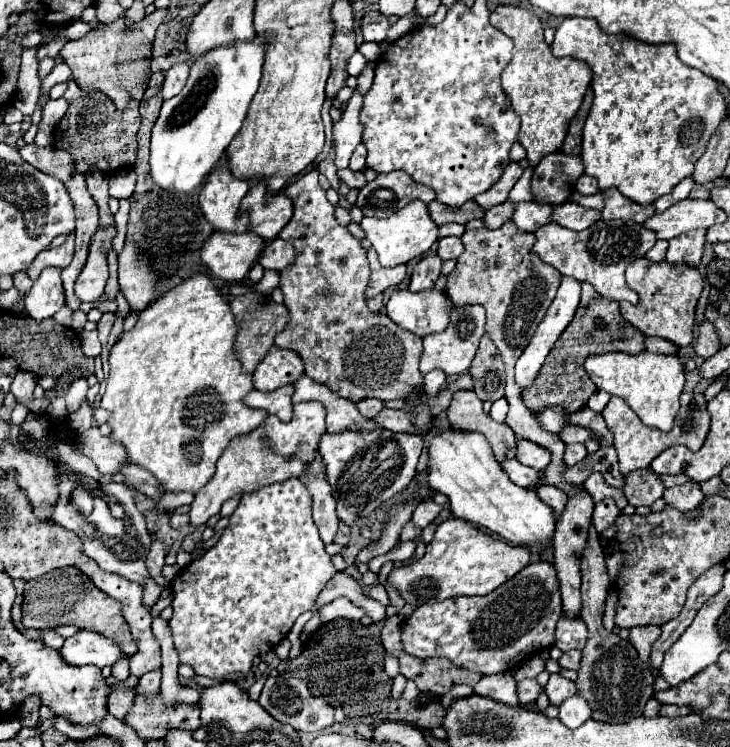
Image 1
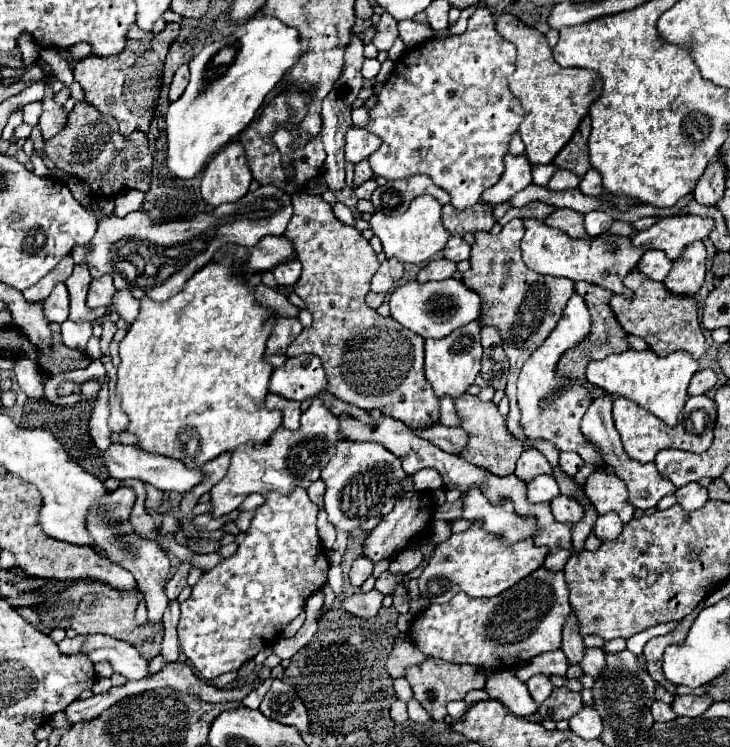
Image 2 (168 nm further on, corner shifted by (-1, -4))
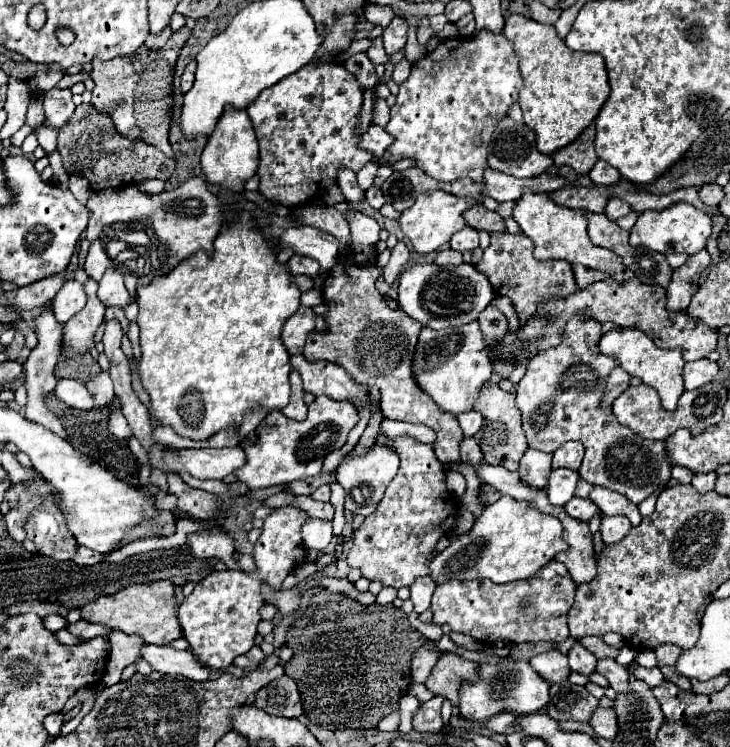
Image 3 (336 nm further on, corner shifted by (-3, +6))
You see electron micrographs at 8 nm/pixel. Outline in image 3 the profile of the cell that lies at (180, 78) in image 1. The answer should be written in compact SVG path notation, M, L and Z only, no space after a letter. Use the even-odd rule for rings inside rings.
M191 61L191 63L185 67L183 75L181 75L181 91L183 91L183 93L187 93L187 91L191 89L193 79L195 79L195 61Z

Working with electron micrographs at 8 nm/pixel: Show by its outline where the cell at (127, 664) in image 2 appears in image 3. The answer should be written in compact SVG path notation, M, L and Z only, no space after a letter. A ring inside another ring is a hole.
M145 643L139 655L153 667L153 671L159 671L163 675L183 675L193 681L205 681L211 675L207 667L195 661L191 651L177 651L173 647L159 647Z

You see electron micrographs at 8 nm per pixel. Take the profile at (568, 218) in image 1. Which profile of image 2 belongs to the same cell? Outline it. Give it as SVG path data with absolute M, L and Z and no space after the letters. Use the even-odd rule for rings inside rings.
M591 211L585 215L585 229L589 235L601 235L605 233L613 223L613 217L603 211Z

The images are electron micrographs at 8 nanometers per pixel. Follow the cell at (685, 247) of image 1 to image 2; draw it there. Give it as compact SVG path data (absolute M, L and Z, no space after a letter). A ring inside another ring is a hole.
M693 243L689 251L677 263L673 263L671 273L663 281L665 289L671 295L687 295L693 297L705 279L705 245Z

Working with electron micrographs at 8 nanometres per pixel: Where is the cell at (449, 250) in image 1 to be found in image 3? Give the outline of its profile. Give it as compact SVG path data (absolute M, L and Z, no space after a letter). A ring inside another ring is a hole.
M465 225L459 233L455 233L449 241L449 247L459 251L459 253L465 253L465 251L473 251L479 247L479 237L477 237L477 229Z

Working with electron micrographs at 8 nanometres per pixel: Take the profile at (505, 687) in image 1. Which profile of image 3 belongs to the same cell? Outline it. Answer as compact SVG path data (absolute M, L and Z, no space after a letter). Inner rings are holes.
M505 657L497 665L481 665L479 675L481 681L477 685L461 685L459 689L461 715L469 721L485 721L501 711L529 715L549 703L549 683L539 677L527 661L511 661Z

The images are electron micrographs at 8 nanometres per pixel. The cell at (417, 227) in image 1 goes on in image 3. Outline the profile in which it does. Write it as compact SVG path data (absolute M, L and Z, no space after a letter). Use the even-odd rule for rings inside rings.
M433 191L433 193L421 193L417 197L417 201L413 203L413 207L405 209L399 217L399 225L401 225L401 231L405 233L405 237L411 241L413 249L417 253L431 253L431 251L437 251L441 245L449 243L451 235L457 233L459 229L463 229L465 221L463 221L463 211L469 209L471 205L475 205L477 201L465 201L465 199L459 199L451 193L445 193L445 191Z

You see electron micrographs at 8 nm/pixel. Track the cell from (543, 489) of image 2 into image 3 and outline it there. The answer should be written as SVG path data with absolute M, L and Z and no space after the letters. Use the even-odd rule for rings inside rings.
M551 469L551 477L547 481L547 497L553 505L563 507L575 491L575 483L579 479L577 471L571 469Z

